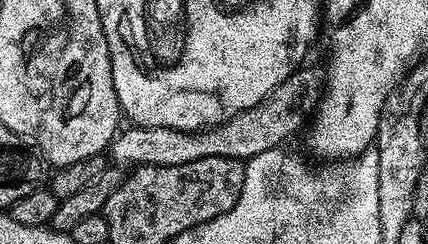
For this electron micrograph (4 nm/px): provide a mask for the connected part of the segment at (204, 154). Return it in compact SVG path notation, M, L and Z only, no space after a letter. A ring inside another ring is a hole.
M302 66L291 73L264 101L244 112L230 117L222 125L201 131L186 131L172 128L148 128L131 125L121 129L108 147L111 161L117 165L134 168L146 166L173 166L191 163L192 160L220 156L240 159L245 162L252 156L270 151L272 147L282 146L300 126L305 123L304 112L318 101L324 88L321 71Z

